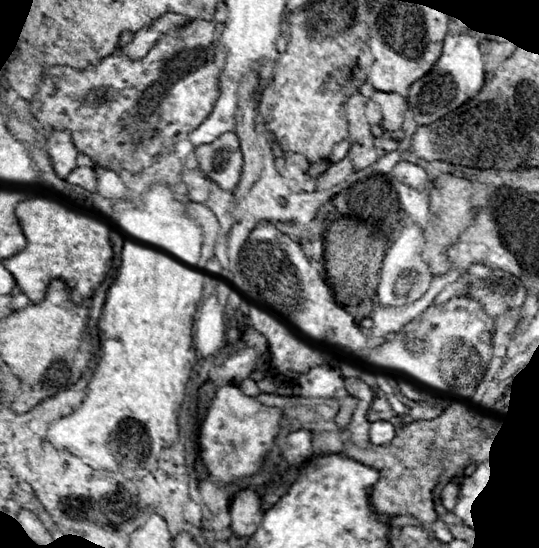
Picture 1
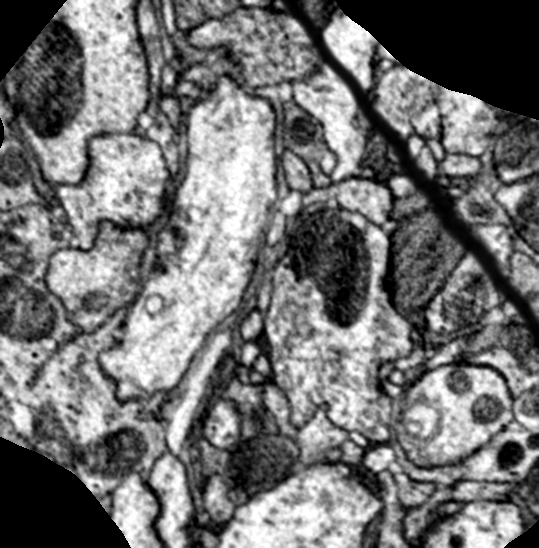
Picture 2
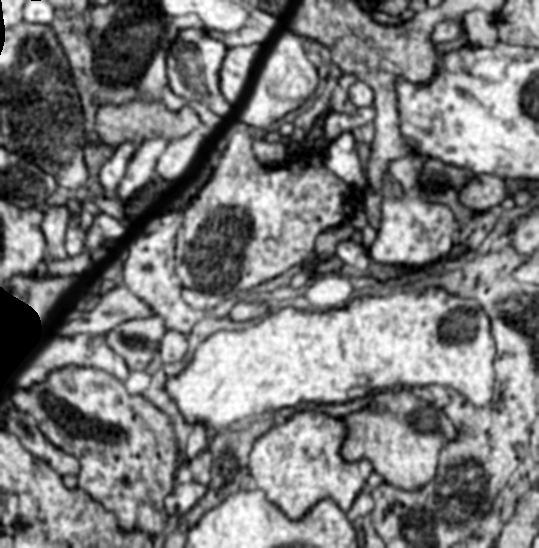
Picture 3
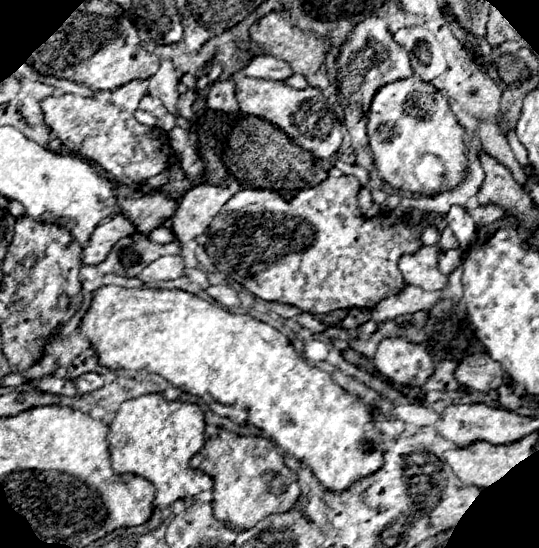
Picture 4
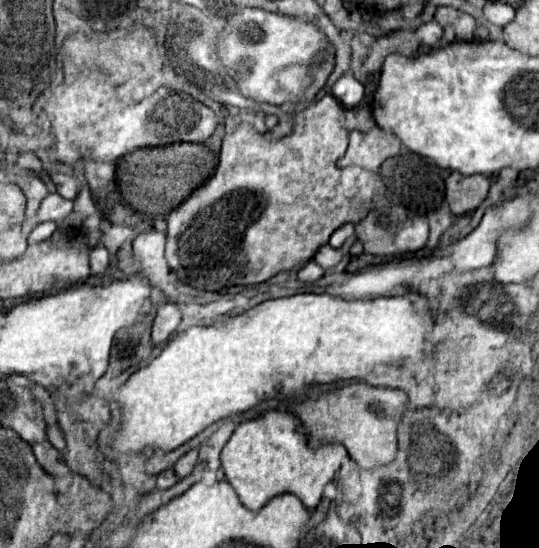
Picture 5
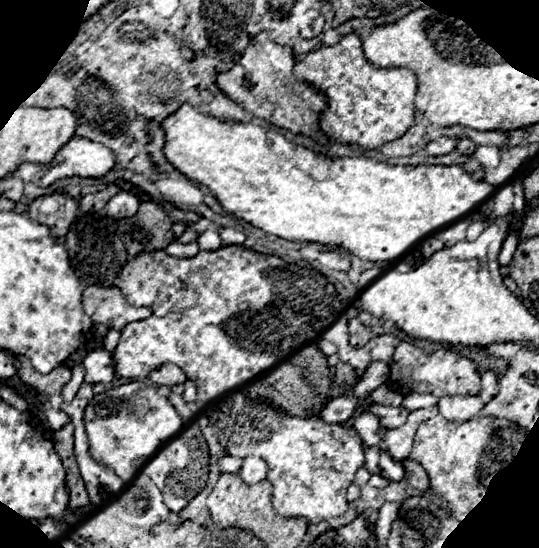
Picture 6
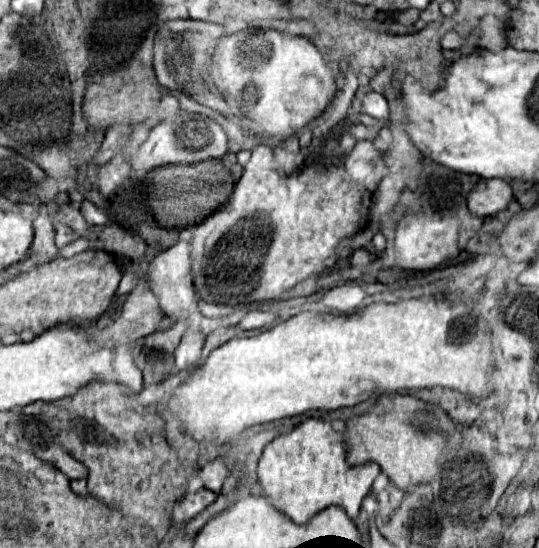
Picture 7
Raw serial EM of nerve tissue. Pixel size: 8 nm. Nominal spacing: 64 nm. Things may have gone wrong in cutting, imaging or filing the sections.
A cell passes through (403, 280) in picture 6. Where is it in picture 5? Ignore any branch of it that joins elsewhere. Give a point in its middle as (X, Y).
(63, 340)

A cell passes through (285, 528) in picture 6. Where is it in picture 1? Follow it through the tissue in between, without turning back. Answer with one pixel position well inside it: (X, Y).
(450, 212)

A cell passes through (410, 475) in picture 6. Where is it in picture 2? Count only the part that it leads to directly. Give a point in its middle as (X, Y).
(452, 166)

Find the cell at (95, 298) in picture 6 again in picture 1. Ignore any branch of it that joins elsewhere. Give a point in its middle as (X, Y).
(326, 381)

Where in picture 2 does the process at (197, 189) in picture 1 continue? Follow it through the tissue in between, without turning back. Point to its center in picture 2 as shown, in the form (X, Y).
(297, 176)

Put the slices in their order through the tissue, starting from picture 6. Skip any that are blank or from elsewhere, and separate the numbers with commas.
6, 5, 2, 4, 7, 3, 1

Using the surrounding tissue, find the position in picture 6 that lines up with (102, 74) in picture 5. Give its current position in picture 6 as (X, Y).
(277, 499)

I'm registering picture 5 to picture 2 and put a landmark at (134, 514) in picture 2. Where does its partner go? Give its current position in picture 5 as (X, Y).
(529, 253)

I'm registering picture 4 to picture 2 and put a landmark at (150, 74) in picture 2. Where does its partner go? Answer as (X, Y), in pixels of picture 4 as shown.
(52, 403)

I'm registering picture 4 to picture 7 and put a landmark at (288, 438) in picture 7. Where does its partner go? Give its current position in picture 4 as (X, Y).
(167, 404)

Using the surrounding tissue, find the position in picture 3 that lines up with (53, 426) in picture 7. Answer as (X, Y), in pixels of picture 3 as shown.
(36, 415)

